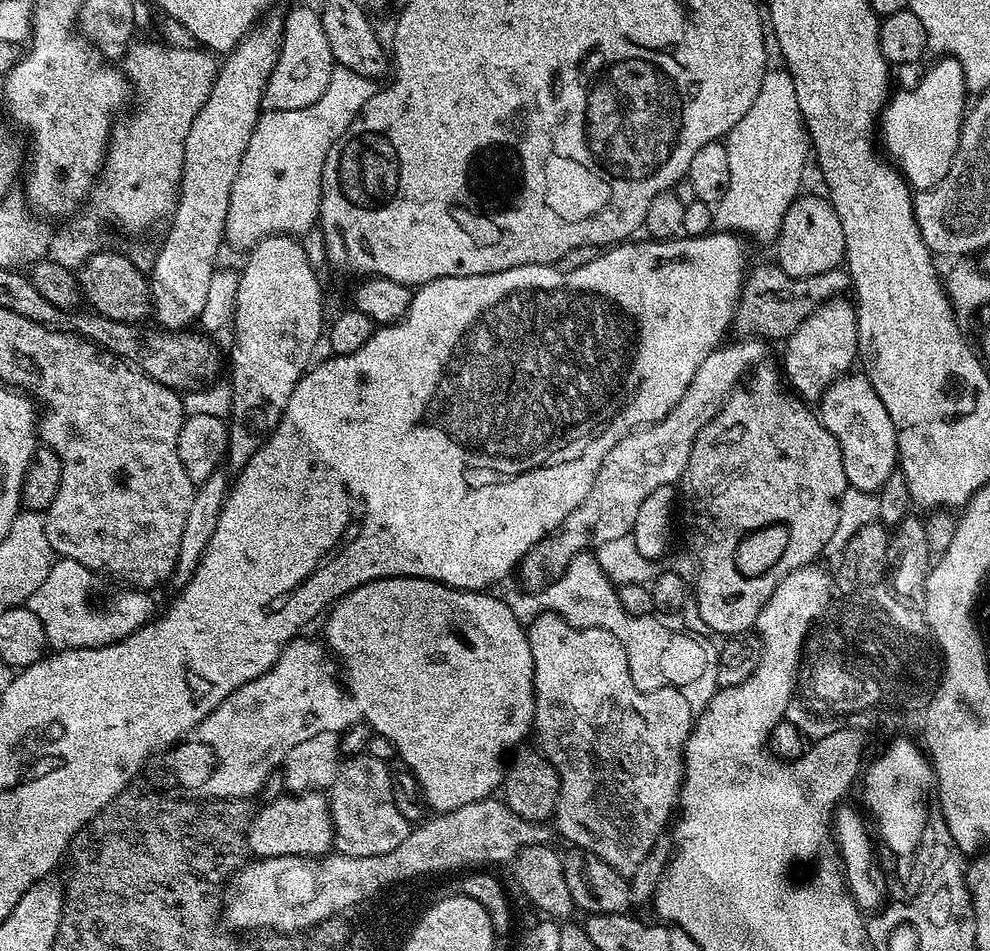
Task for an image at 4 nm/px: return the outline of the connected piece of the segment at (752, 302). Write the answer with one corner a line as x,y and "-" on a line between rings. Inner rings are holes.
775,263
760,264
753,272
751,269
747,273
744,289
740,292
734,321
735,335
740,338
763,338
768,342
783,341
791,336
795,328
802,326
802,322
810,318
810,314
814,314
819,304
837,299
841,294
847,293
849,288
848,273
843,267
826,270
826,274
794,278

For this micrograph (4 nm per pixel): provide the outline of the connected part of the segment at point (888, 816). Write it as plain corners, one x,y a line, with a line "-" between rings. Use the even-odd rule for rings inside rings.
898,738
892,741
886,748
886,750
867,768
865,769
862,784
864,780
864,798
866,800
867,806
870,808
873,816
876,818
878,824
878,830
880,836
883,840
882,844
885,848
896,848
900,852
905,852
907,856
909,855
909,850
916,843
919,843
918,838
920,838
920,832
922,832
922,824
924,824
924,800
926,800
926,792
928,792
928,784
930,784
930,771
932,770
931,759
923,752
923,749
917,744
917,746
910,740
906,738

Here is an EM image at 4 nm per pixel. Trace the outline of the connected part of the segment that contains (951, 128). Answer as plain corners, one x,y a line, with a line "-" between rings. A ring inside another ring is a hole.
950,55
937,60
940,61
930,65
925,70
924,77
909,92
893,91
889,95
888,103
880,113
878,121
878,140
887,159
899,168
901,176
912,186
937,184
940,177
948,173
948,165
954,162
954,154
960,145
960,131
964,126
966,105
970,100
970,93
964,81
964,71
959,62

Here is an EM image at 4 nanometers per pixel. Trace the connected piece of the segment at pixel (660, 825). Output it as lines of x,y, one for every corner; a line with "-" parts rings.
542,612
527,625
526,631
530,642
530,654
534,658
534,694
536,695
534,736
540,739
538,747
544,753
544,757
558,770
560,779
560,797
554,817
555,831
559,835
561,832
569,840
569,845
584,848
587,852
602,858
602,862
614,866
614,870
631,874
638,870
642,860
650,854
651,848
665,835
664,827
667,826
668,819
670,824
677,811
680,786
684,782
684,744
688,740
688,735
692,733
694,709
690,706
690,702
686,702
683,694
673,688
659,688
653,692
638,690
630,674
630,662
626,658
626,650
622,642
618,642
618,638
610,634
610,630
575,628
558,614

